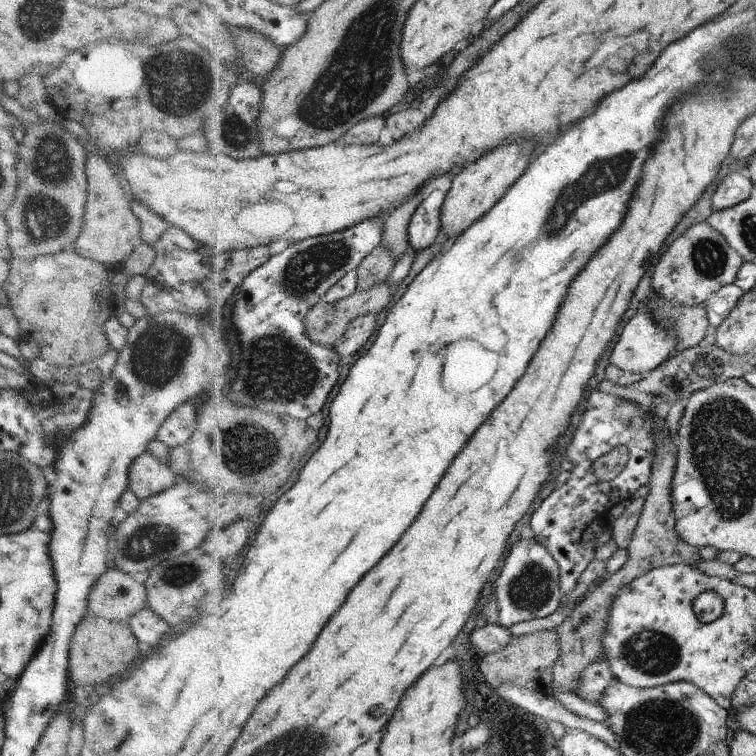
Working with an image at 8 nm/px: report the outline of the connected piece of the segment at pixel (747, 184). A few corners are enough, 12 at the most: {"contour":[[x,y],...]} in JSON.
{"contour":[[728,172],[714,190],[713,209],[739,205],[754,193],[746,172]]}

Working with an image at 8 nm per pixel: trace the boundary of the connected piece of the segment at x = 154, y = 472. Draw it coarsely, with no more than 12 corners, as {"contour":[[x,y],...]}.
{"contour":[[144,451],[129,470],[138,500],[170,488],[178,477]]}

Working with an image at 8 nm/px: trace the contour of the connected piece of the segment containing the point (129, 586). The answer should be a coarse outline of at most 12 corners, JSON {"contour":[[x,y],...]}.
{"contour":[[107,568],[88,613],[127,622],[148,606],[144,584]]}

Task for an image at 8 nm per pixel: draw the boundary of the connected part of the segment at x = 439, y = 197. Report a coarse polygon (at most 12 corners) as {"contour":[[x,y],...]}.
{"contour":[[435,190],[409,223],[409,244],[424,250],[441,241],[449,192]]}

